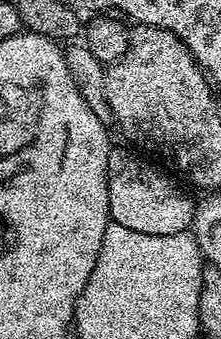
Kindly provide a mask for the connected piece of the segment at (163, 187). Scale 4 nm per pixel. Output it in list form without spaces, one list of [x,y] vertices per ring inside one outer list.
[[[111,147],[107,156],[109,219],[143,235],[185,233],[195,219],[195,201],[192,202],[166,173],[136,156],[136,152],[129,147],[126,148]]]

